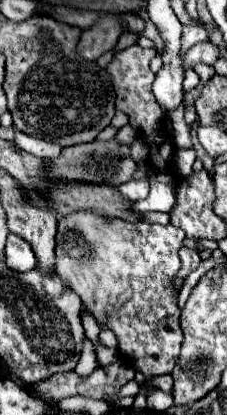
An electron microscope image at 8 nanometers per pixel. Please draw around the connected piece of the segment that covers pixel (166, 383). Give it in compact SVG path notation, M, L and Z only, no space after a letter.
M171 374L154 376L145 380L145 385L153 385L168 394L172 393L173 378Z

